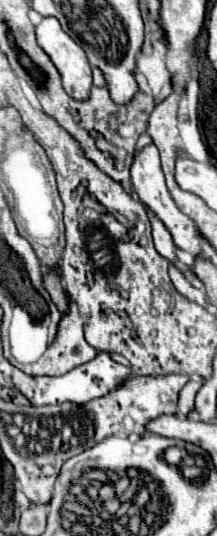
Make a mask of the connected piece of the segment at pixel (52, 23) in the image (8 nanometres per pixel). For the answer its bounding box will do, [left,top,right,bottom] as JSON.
[36,17,92,99]

